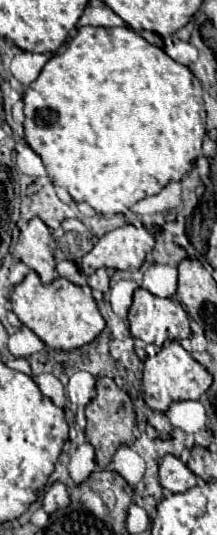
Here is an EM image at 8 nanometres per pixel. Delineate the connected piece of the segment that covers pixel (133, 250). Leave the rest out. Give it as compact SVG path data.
M125 225L115 231L105 233L95 243L95 247L83 257L81 269L85 275L91 275L99 267L137 271L143 265L140 271L143 274L150 266L147 262L143 264L145 255L151 253L153 245L155 245L155 239L147 229Z

